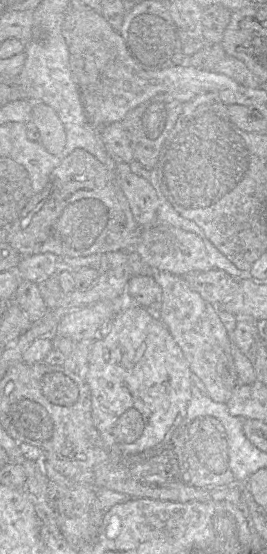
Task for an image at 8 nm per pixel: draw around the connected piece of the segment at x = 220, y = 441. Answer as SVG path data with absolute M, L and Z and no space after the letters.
M198 417L188 426L192 449L199 461L214 473L223 473L229 467L227 433L214 417Z

